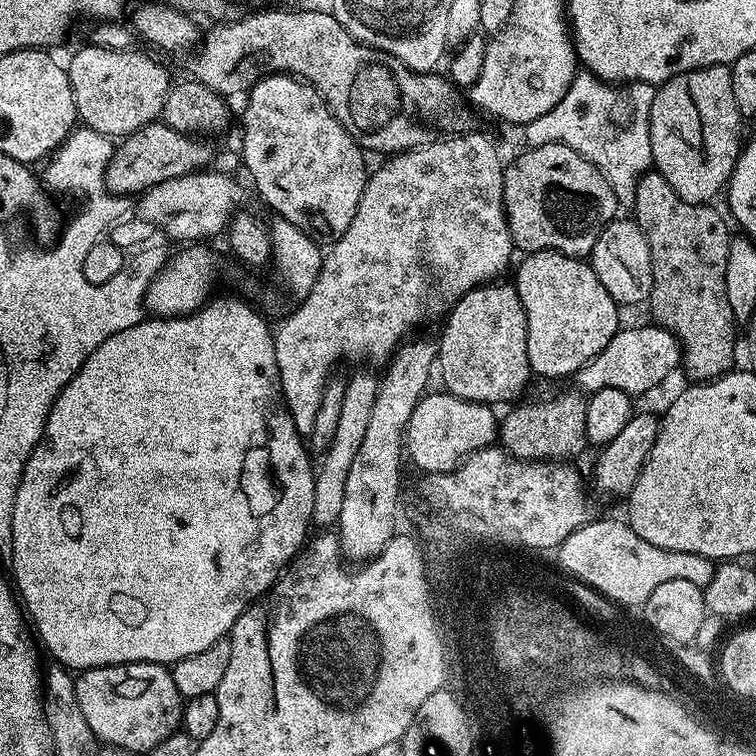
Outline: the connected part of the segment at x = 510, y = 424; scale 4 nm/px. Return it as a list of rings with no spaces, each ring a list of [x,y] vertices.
[[[579,391],[560,392],[549,400],[540,400],[537,404],[524,404],[513,412],[508,412],[498,424],[498,444],[510,456],[519,460],[550,460],[564,462],[576,458],[586,448],[584,431],[586,430],[587,399]]]

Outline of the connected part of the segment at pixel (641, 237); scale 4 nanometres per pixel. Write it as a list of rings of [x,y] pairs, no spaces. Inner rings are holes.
[[[635,219],[611,220],[602,230],[598,242],[592,247],[590,263],[598,282],[606,286],[606,294],[616,300],[617,305],[642,304],[652,294],[652,259],[646,234],[636,225]]]

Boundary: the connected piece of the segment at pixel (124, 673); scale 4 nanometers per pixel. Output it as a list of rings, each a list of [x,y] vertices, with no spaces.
[[[111,664],[105,668],[85,668],[76,680],[76,693],[78,706],[82,706],[82,714],[86,714],[86,722],[90,722],[90,730],[101,745],[112,744],[126,747],[133,754],[148,754],[182,724],[182,697],[178,694],[178,686],[174,686],[171,671],[162,664]]]

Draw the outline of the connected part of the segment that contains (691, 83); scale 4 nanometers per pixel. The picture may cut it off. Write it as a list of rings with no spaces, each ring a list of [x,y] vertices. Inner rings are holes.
[[[719,64],[718,66],[710,66],[709,68],[695,68],[693,72],[683,72],[674,78],[664,81],[663,84],[656,88],[654,94],[654,102],[650,106],[650,150],[652,151],[652,162],[655,171],[662,174],[662,178],[666,178],[666,182],[670,182],[670,186],[674,189],[674,194],[678,194],[678,198],[682,198],[691,204],[706,204],[715,201],[715,196],[725,191],[729,178],[736,165],[736,160],[740,156],[742,147],[742,139],[740,140],[740,123],[742,117],[738,106],[734,102],[734,82],[732,81],[732,70],[727,64]]]

